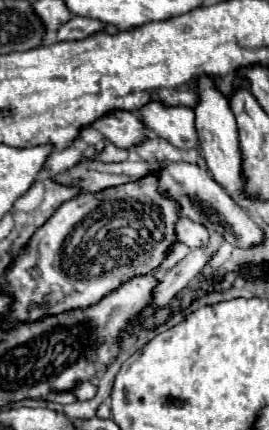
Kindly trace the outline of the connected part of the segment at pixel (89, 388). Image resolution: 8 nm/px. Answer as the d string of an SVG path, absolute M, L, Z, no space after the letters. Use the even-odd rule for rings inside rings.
M84 381L82 385L78 385L78 387L74 389L74 395L76 395L80 401L88 401L88 399L92 399L96 393L98 393L98 387L92 385L90 381Z

